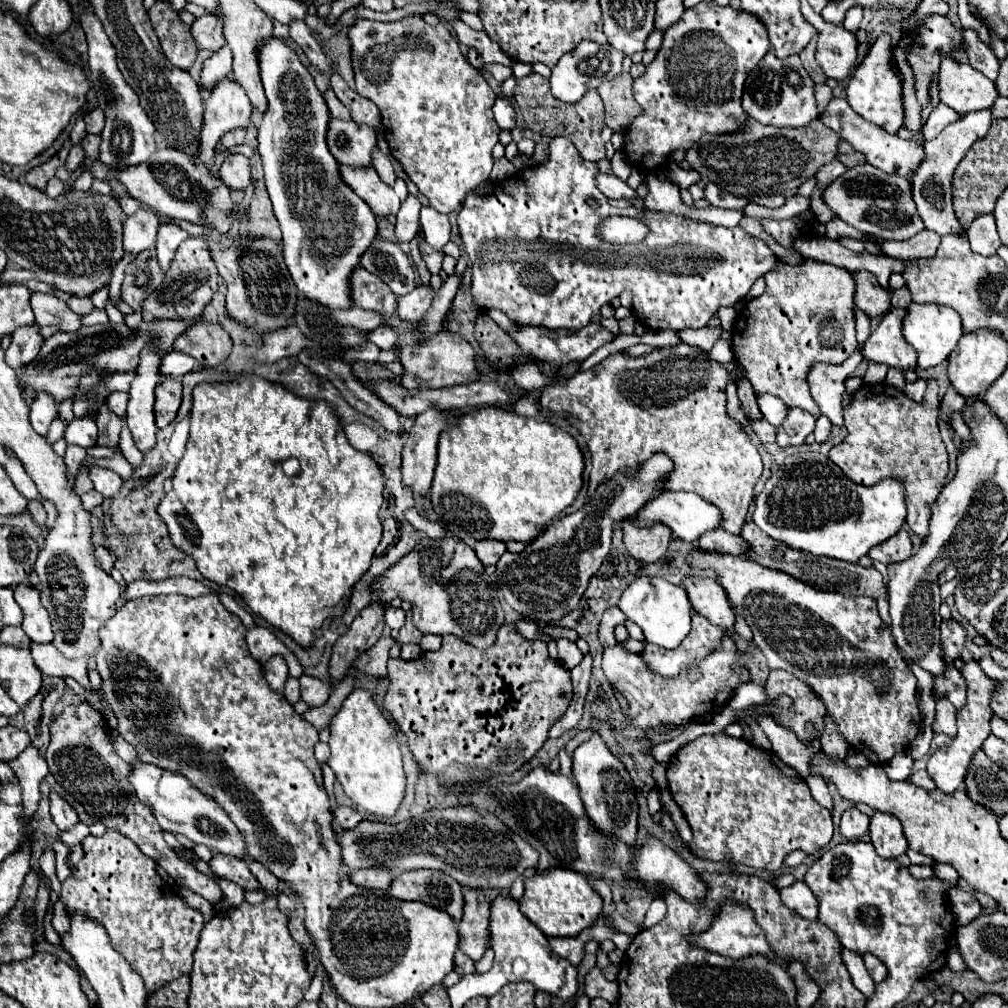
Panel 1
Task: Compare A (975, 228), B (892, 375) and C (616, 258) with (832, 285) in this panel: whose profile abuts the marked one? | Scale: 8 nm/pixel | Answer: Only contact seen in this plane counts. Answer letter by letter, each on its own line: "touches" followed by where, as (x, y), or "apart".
A: apart
B: apart
C: touches (774, 269)

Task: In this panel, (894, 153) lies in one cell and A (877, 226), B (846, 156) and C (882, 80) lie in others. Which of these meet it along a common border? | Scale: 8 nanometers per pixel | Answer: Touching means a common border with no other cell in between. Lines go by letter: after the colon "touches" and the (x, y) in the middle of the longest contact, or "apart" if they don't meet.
A: touches (886, 171)
B: touches (849, 143)
C: touches (867, 119)

